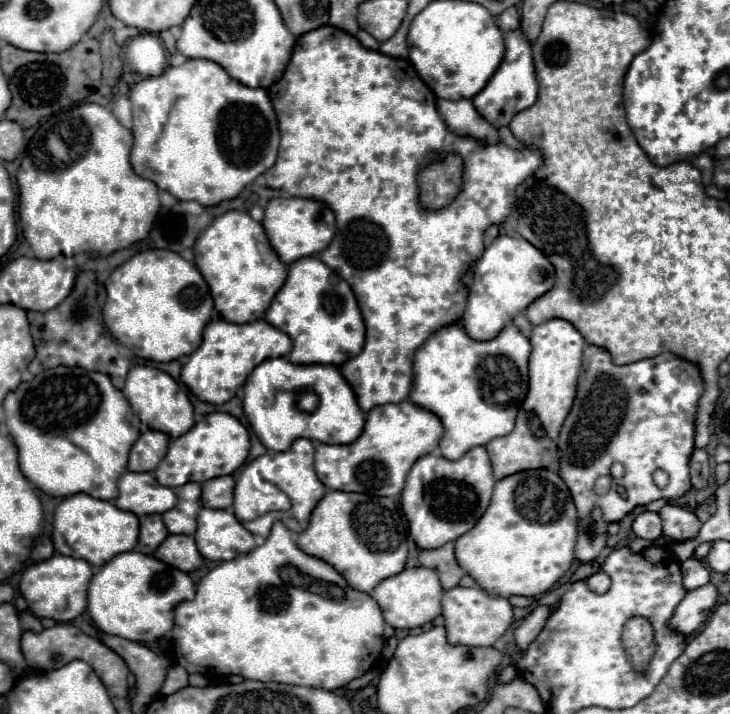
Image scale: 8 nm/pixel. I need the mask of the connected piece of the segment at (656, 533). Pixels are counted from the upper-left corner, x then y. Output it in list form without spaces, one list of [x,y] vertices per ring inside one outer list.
[[[645,511],[645,513],[637,515],[637,519],[633,523],[633,533],[637,537],[647,539],[647,541],[659,539],[661,537],[661,519],[659,519],[659,515],[651,513],[651,511]]]

